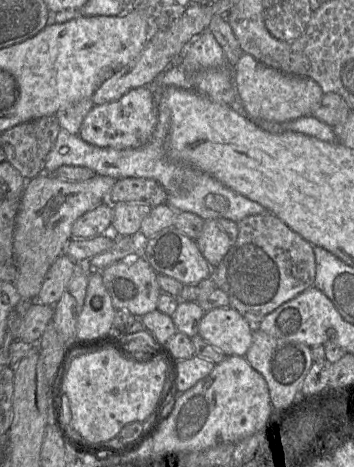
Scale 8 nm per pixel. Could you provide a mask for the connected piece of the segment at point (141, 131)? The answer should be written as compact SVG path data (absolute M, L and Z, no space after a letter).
M151 86L138 87L118 100L95 105L83 120L78 135L85 142L102 148L137 148L148 142L157 122L156 91Z

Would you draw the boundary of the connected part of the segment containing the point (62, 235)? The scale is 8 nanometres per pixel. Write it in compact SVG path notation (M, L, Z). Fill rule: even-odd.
M47 173L27 180L15 220L13 244L18 270L15 287L22 298L37 299L48 270L65 253L72 239L76 220L100 204L109 202L109 194L117 180L96 174L86 181L70 182Z

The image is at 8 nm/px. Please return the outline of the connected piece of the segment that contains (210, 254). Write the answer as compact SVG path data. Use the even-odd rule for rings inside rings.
M215 218L204 221L202 231L195 241L209 265L215 268L234 245L237 237L238 224L236 222Z

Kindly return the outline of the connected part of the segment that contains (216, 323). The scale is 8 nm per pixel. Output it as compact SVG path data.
M231 307L204 313L199 336L225 356L245 357L253 341L254 326Z

